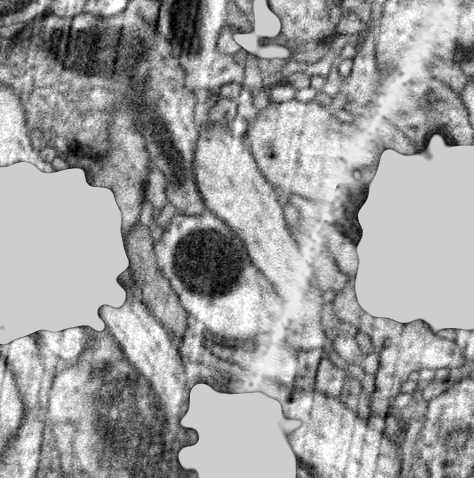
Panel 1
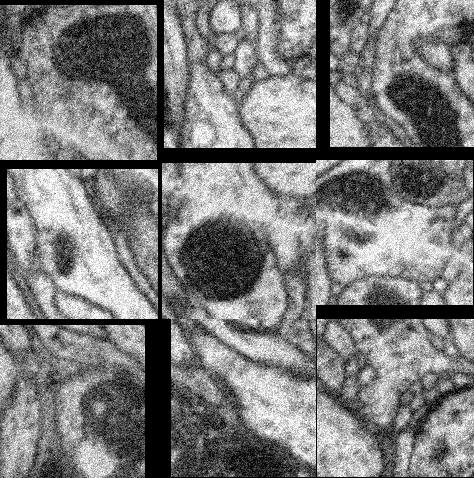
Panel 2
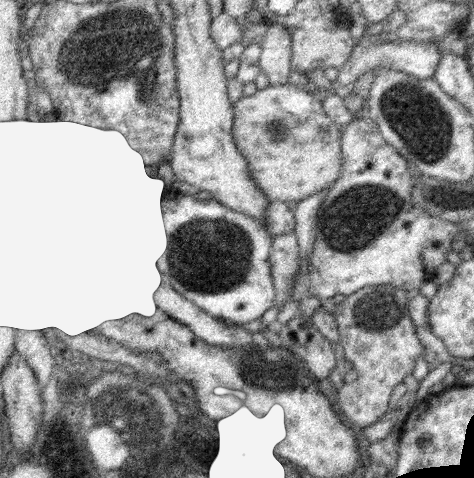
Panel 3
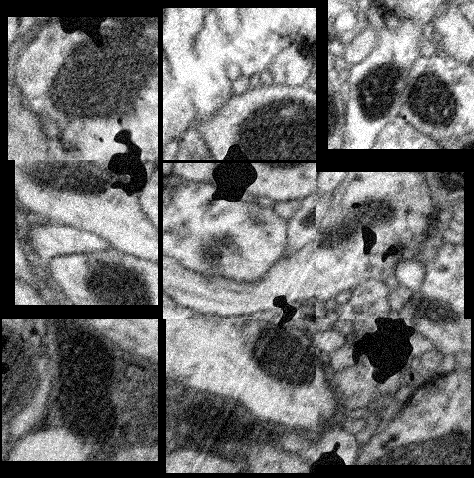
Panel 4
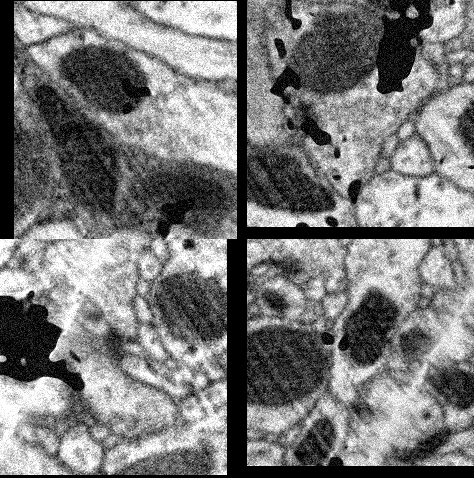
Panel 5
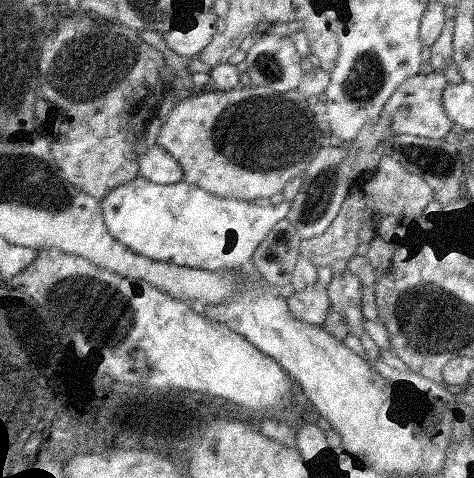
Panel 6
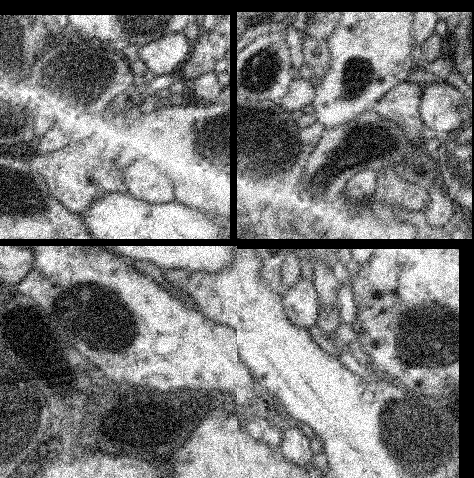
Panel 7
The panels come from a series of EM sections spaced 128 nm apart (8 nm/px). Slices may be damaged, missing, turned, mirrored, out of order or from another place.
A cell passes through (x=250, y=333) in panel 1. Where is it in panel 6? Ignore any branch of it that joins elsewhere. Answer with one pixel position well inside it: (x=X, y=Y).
(x=182, y=224)

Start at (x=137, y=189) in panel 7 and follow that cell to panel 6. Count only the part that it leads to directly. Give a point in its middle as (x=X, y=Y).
(x=156, y=164)

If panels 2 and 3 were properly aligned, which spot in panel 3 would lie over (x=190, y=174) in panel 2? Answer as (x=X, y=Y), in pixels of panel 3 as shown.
(x=195, y=172)

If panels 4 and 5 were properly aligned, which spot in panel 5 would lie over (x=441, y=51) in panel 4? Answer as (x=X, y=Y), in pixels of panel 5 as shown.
(x=428, y=300)

